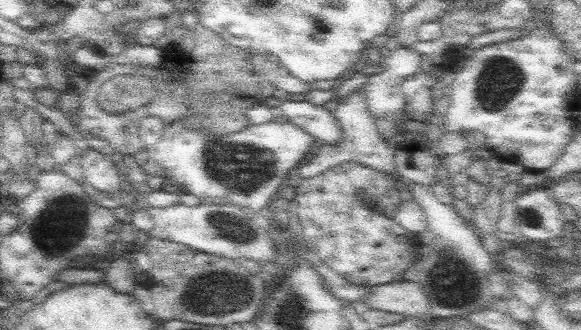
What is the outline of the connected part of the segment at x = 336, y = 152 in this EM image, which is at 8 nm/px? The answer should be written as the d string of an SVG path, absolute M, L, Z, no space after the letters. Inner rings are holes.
M360 88L340 102L338 108L334 111L334 115L337 117L338 123L340 123L342 138L340 138L337 144L320 143L314 149L310 161L296 167L295 173L297 175L303 178L314 177L340 163L352 161L386 172L386 174L392 174L398 181L401 181L401 179L404 181L402 175L400 175L400 171L396 169L396 161L394 161L396 149L391 148L387 139L384 139L380 135L376 121L372 117L370 109L368 109L368 101L366 101L364 95Z

